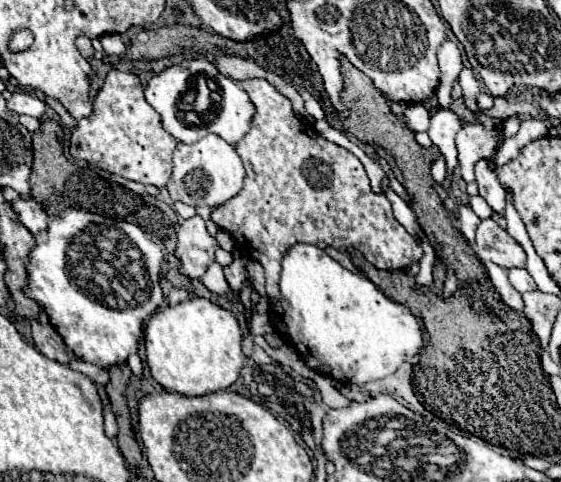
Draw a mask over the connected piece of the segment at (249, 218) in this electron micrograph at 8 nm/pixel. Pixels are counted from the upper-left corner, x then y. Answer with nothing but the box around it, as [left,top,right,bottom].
[210,79,424,301]

